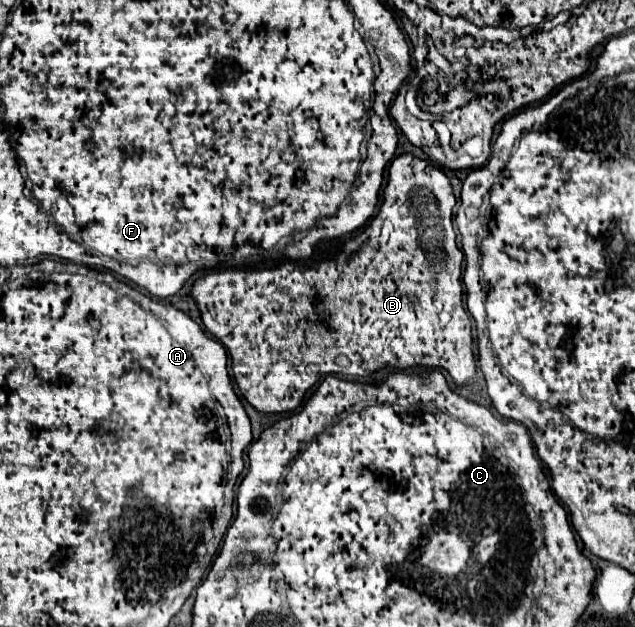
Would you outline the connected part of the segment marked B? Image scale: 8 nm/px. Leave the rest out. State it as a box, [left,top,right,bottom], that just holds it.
[191,153,477,413]

